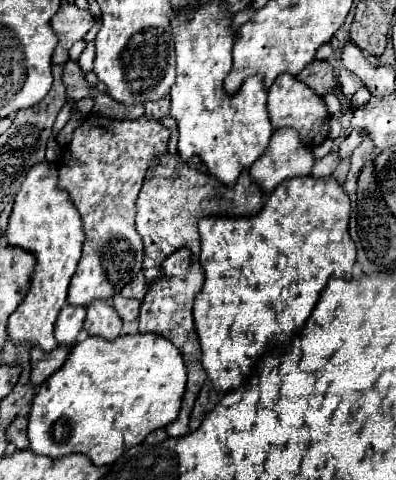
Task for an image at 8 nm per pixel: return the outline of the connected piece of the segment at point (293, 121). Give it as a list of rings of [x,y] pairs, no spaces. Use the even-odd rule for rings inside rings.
[[[279,75],[275,79],[267,97],[267,111],[275,129],[295,129],[307,147],[321,145],[329,135],[329,111],[323,97],[317,95],[313,89],[305,87],[305,83],[297,81],[293,75]]]

